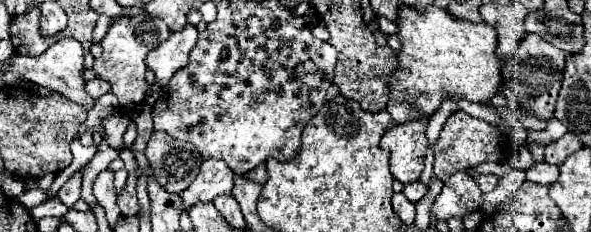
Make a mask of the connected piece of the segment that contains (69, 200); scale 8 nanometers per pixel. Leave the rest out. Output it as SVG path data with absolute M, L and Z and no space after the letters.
M76 171L76 173L62 185L62 189L60 189L60 193L58 193L58 197L62 199L62 203L68 205L68 207L72 207L72 205L80 199L80 183L82 183L80 177L82 177L80 171Z

